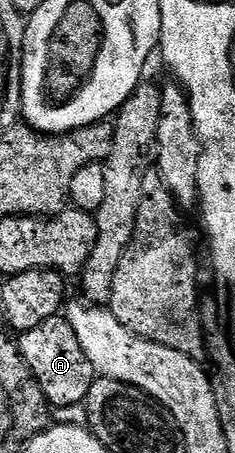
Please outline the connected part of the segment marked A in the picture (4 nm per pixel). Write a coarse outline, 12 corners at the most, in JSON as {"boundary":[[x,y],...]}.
{"boundary":[[66,316],[18,338],[52,406],[82,405],[97,374]]}

